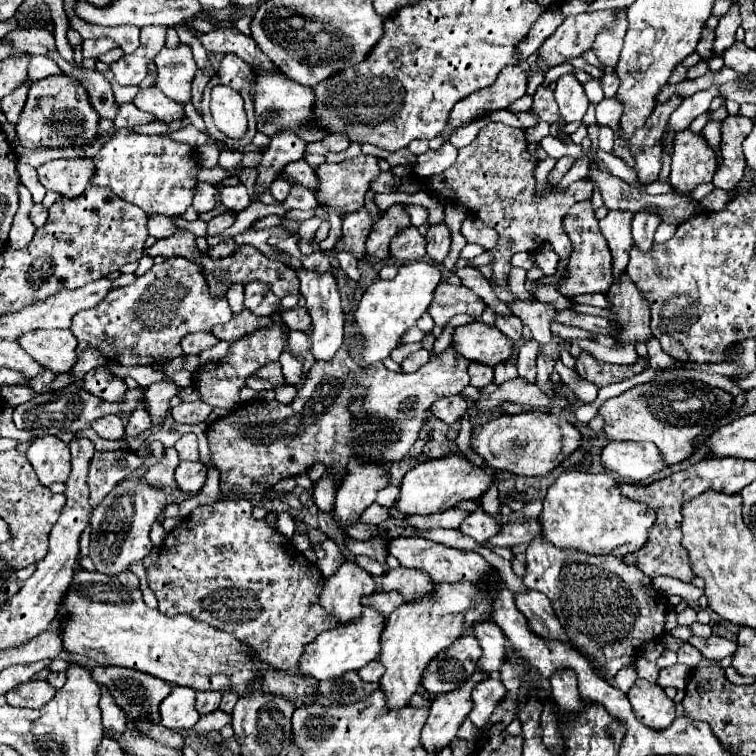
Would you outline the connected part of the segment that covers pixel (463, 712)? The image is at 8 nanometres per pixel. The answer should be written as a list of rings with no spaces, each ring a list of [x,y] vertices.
[[[476,671],[470,681],[466,681],[466,685],[434,697],[428,721],[422,729],[422,745],[428,753],[436,753],[438,749],[450,745],[450,741],[456,737],[460,723],[472,709],[470,691],[484,677],[484,673]]]

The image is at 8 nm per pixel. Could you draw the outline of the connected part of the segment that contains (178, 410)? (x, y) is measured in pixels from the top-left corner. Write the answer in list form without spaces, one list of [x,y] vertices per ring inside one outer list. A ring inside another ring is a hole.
[[[202,401],[198,403],[180,403],[172,409],[172,417],[174,421],[178,423],[188,423],[188,425],[194,425],[194,423],[202,423],[208,419],[212,407],[210,405],[204,405]]]

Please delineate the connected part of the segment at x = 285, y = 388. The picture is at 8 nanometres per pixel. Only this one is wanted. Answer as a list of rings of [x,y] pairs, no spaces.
[[[282,383],[278,387],[274,387],[274,395],[278,401],[286,403],[286,401],[292,401],[294,399],[294,393],[296,393],[296,387],[290,385],[290,383]]]

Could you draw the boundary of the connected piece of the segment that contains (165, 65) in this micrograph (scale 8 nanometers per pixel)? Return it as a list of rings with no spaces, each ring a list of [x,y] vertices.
[[[180,43],[174,49],[162,47],[154,63],[158,69],[156,87],[170,99],[186,103],[190,99],[190,83],[196,73],[196,61],[190,45]]]

